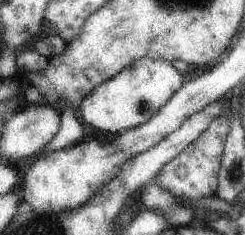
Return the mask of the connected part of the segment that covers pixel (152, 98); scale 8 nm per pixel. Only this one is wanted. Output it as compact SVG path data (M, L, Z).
M143 58L93 88L78 105L80 120L106 134L120 134L149 121L184 84L184 76L170 61Z

